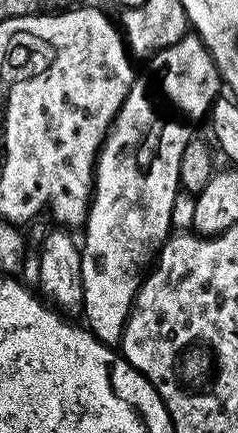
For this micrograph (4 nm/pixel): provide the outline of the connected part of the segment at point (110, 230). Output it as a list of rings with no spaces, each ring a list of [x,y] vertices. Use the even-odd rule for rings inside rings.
[[[187,32],[178,43],[159,49],[147,62],[150,63],[147,64],[146,71],[143,74],[141,71],[135,77],[120,112],[114,117],[114,123],[106,133],[106,141],[98,152],[94,168],[94,193],[84,223],[86,235],[80,238],[84,276],[84,322],[90,333],[111,348],[121,343],[130,315],[130,305],[140,288],[144,271],[157,259],[162,243],[172,233],[170,221],[174,218],[174,201],[180,195],[180,168],[177,164],[158,166],[158,138],[162,142],[170,141],[175,148],[181,147],[187,140],[195,137],[194,125],[209,115],[214,99],[220,94],[220,75],[216,64],[208,48],[193,32]]]

